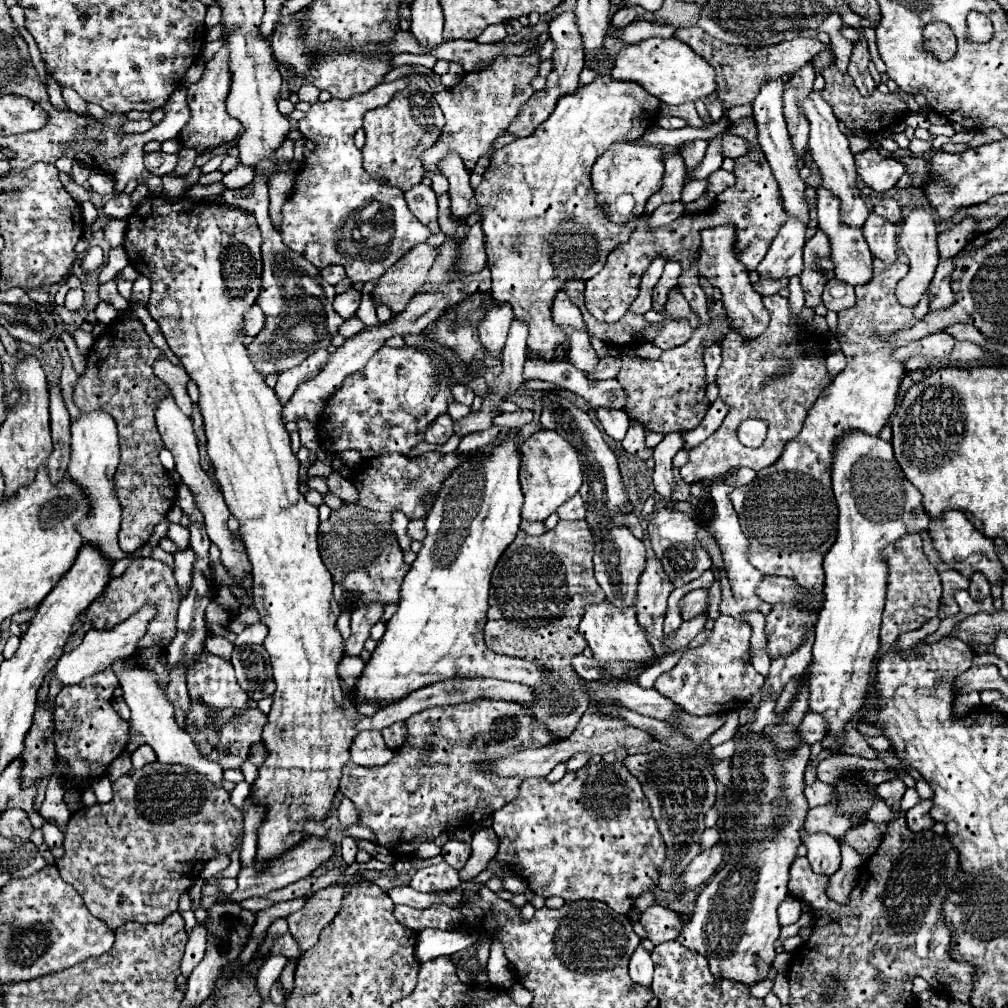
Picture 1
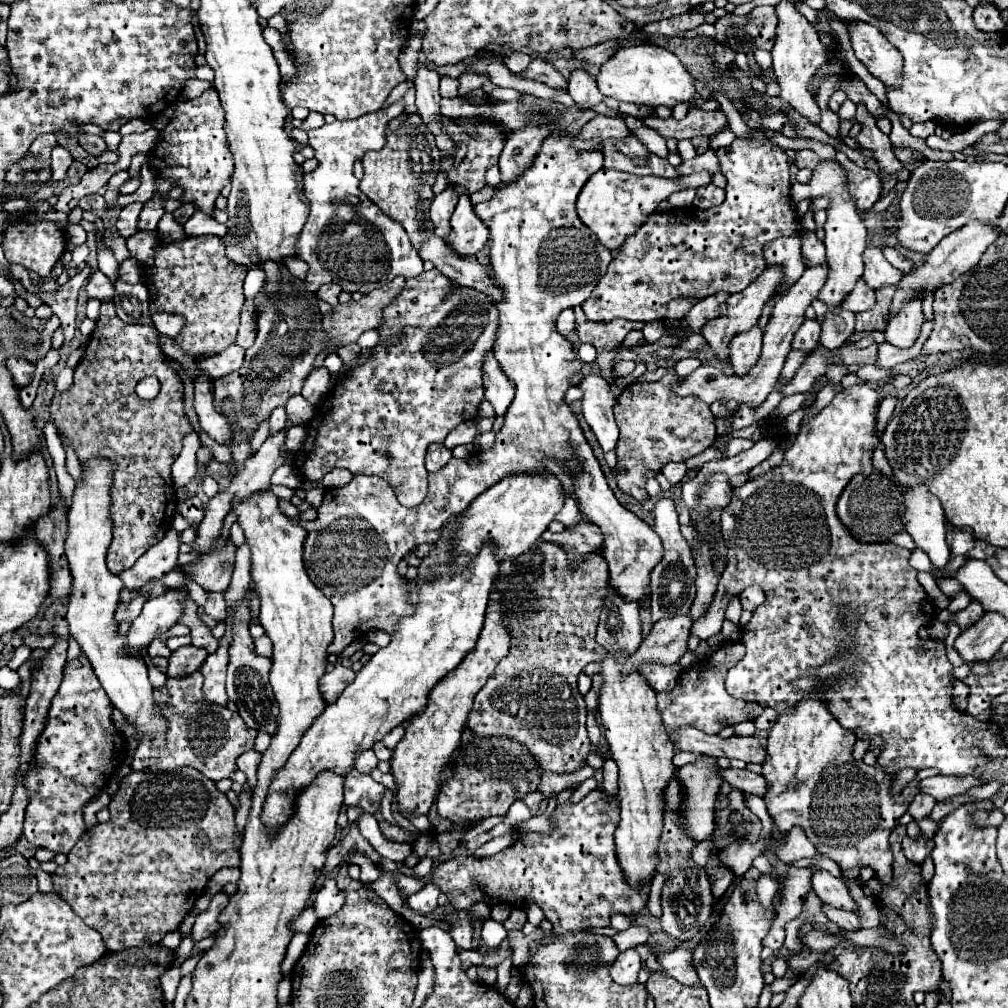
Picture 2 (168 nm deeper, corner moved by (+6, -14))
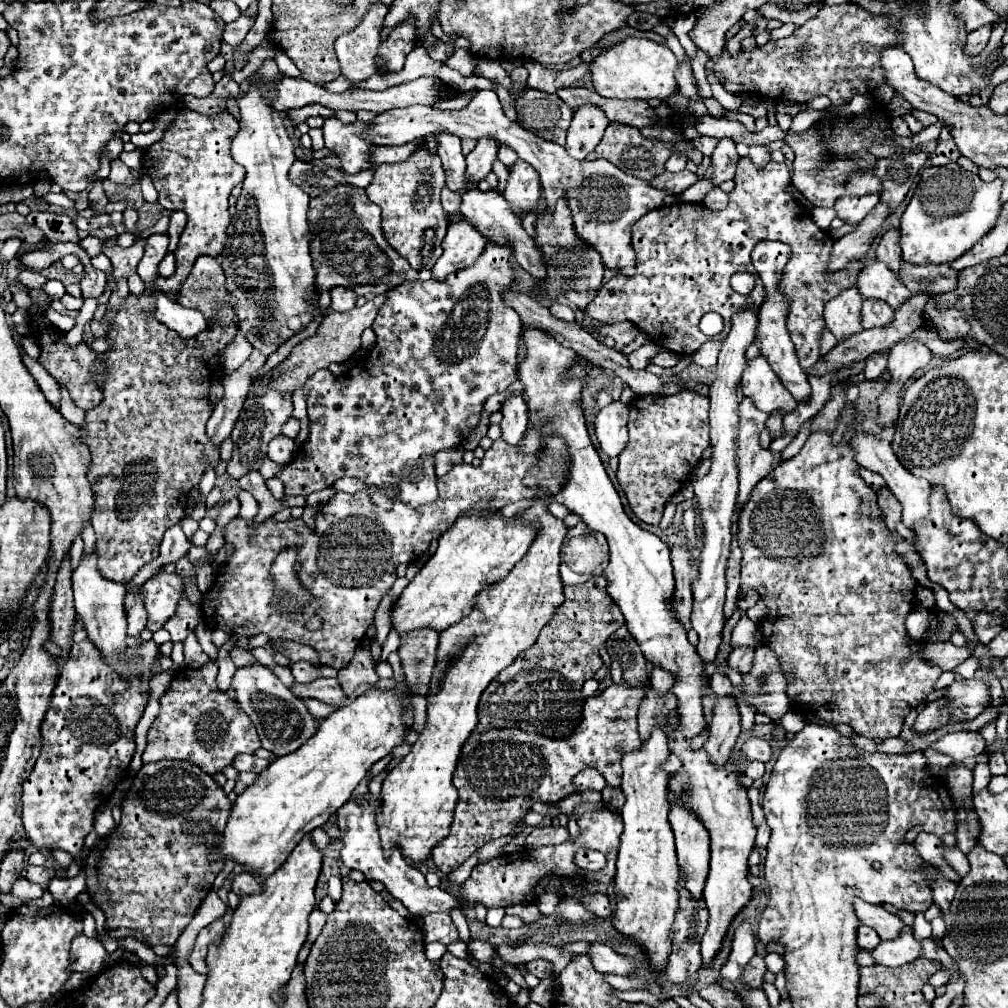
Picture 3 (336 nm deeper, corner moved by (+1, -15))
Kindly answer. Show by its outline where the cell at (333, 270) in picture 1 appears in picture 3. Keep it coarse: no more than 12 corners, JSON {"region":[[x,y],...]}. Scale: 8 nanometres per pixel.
{"region":[[347,287],[331,289],[331,309],[355,307],[355,291]]}

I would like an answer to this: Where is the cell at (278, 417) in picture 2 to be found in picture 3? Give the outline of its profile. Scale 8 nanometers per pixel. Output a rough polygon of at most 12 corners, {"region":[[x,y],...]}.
{"region":[[277,435],[271,439],[267,455],[285,465],[295,457],[295,441]]}

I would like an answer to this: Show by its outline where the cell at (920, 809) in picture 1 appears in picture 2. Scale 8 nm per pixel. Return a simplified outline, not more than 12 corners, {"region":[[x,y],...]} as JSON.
{"region":[[904,838],[902,850],[910,862],[922,866],[934,842]]}

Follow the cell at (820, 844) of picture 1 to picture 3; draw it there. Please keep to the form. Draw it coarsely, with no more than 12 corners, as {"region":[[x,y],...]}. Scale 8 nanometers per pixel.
{"region":[[855,899],[857,919],[881,939],[895,939],[903,929],[897,915],[881,905]]}

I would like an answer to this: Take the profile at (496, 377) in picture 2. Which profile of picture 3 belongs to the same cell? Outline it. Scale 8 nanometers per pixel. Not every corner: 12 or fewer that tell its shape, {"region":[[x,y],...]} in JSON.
{"region":[[509,393],[501,405],[503,439],[517,445],[527,429],[527,403]]}

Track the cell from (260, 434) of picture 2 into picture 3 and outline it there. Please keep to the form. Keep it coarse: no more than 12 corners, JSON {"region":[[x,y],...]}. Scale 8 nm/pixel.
{"region":[[265,455],[259,472],[267,480],[276,476],[284,466]]}

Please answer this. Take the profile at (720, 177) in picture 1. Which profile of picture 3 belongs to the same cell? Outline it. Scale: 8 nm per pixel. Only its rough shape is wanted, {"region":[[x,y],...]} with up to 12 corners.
{"region":[[719,187],[703,199],[709,209],[725,209],[729,199]]}

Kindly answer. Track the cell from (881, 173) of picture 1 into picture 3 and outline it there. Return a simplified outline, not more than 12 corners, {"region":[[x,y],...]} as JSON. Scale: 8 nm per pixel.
{"region":[[875,193],[845,195],[835,203],[845,223],[863,221],[877,203]]}

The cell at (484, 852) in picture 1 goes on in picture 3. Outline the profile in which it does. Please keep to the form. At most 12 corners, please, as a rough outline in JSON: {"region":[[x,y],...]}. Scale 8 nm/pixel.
{"region":[[451,909],[451,919],[457,927],[461,941],[471,939],[465,913],[461,909]]}

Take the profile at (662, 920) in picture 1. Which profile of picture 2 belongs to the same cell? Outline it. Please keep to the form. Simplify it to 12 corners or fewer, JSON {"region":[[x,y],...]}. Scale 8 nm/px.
{"region":[[674,948],[658,956],[664,970],[684,986],[700,986],[692,954]]}

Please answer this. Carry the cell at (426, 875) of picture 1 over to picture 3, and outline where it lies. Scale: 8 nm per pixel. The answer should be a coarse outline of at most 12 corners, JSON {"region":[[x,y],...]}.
{"region":[[447,913],[423,917],[425,943],[459,941]]}

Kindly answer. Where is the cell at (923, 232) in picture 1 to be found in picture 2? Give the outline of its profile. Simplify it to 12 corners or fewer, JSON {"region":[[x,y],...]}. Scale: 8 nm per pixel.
{"region":[[922,300],[904,302],[884,336],[896,348],[910,348],[924,324]]}

